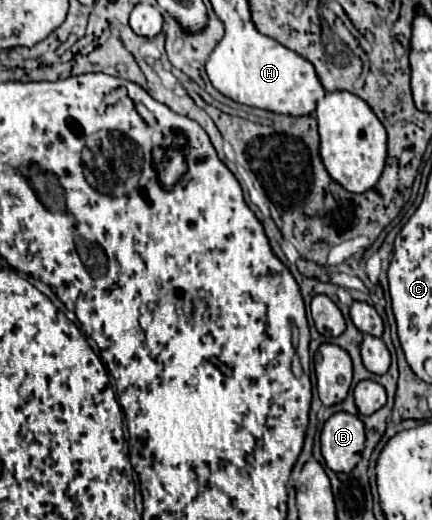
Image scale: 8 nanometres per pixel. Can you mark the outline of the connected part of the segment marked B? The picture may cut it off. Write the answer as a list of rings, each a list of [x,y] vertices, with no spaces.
[[[334,413],[322,427],[320,445],[326,467],[336,473],[350,473],[364,449],[364,425],[356,415]]]

